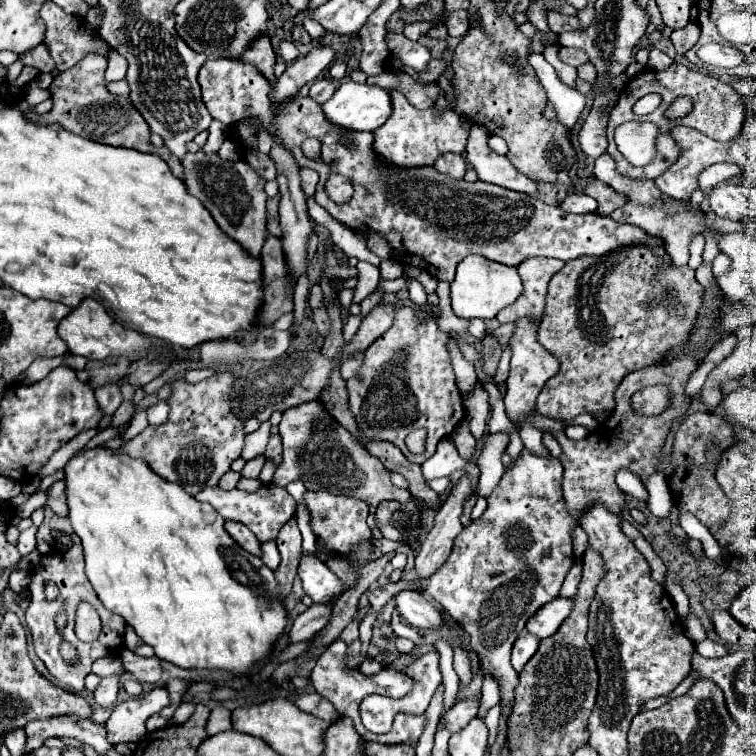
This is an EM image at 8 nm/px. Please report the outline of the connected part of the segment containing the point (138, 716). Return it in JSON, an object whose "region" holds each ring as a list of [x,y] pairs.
{"region":[[[166,686],[152,688],[148,694],[116,704],[112,716],[106,722],[108,740],[112,744],[118,744],[122,740],[138,742],[144,736],[144,722],[168,704],[170,696]]]}

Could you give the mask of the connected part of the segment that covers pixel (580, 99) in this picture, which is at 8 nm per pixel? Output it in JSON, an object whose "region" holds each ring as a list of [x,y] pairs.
{"region":[[[530,52],[528,60],[530,60],[530,64],[534,66],[534,70],[536,70],[536,74],[538,74],[542,86],[546,88],[546,94],[548,94],[548,98],[552,100],[552,104],[554,104],[554,108],[556,108],[556,112],[558,112],[560,122],[562,122],[564,126],[570,126],[570,128],[572,128],[572,126],[576,124],[576,120],[578,120],[582,108],[584,108],[584,96],[582,96],[578,90],[574,90],[574,88],[562,84],[562,82],[558,80],[554,68],[544,60],[542,54]]]}

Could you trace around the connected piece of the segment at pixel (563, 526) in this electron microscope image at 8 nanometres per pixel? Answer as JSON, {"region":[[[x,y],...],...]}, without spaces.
{"region":[[[530,452],[520,454],[510,470],[504,472],[502,480],[488,498],[486,512],[464,528],[456,540],[448,560],[428,578],[404,582],[404,588],[416,588],[438,600],[444,610],[458,620],[466,632],[472,636],[472,648],[482,658],[482,670],[490,676],[500,676],[500,706],[502,714],[508,716],[514,698],[516,670],[510,664],[510,650],[518,634],[524,630],[528,618],[542,608],[546,602],[558,596],[560,586],[574,564],[572,550],[572,530],[576,528],[576,518],[570,516],[564,496],[562,496],[562,464],[556,458],[538,458]]]}

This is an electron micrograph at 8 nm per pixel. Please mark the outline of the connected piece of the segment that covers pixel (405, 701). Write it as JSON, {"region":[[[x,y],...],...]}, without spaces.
{"region":[[[432,650],[428,654],[422,654],[406,670],[406,674],[414,680],[414,690],[402,698],[402,710],[404,712],[422,714],[428,708],[428,704],[434,696],[434,690],[442,682],[442,672],[440,672],[438,660],[440,660],[440,654],[436,650]]]}

